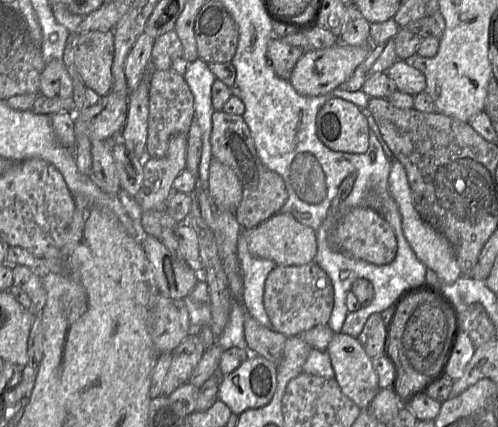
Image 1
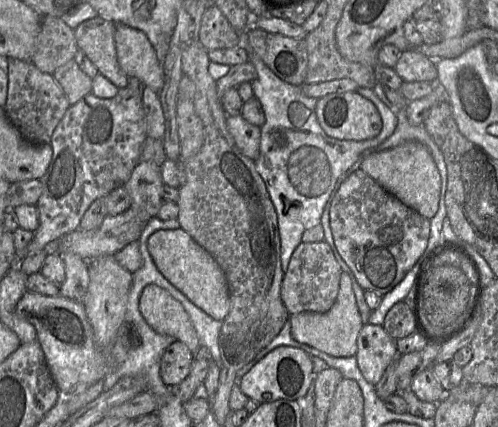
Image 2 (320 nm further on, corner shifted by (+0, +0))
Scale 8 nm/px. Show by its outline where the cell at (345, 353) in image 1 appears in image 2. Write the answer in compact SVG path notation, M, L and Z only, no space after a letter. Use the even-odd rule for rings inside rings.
M364 324L357 336L355 357L367 382L375 385L398 355L396 341L382 325Z

